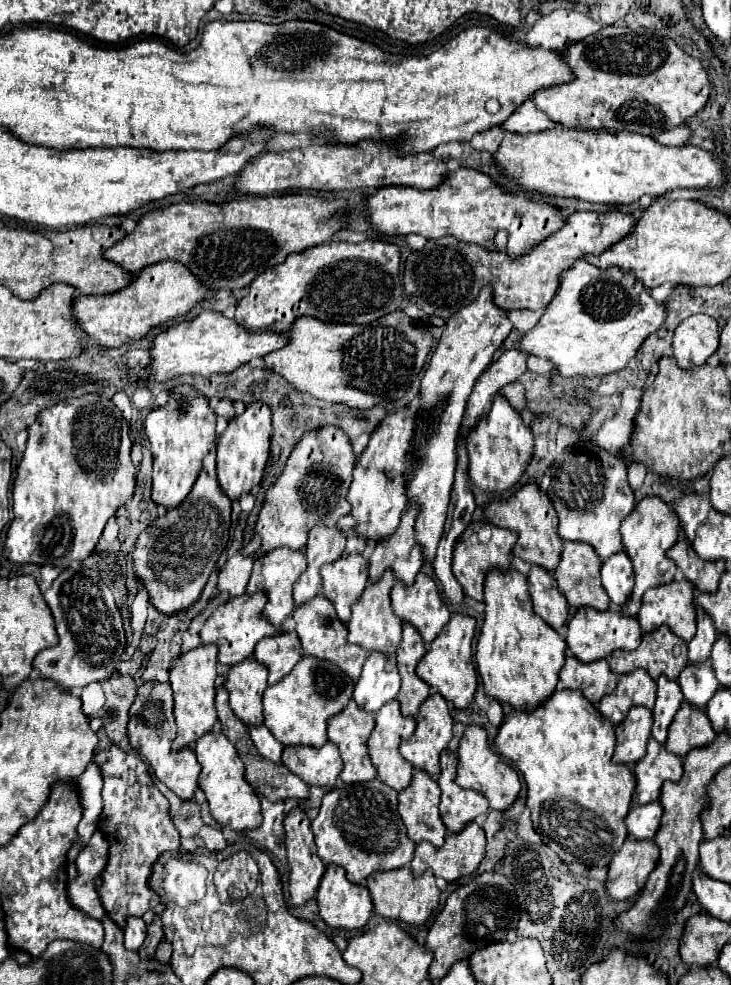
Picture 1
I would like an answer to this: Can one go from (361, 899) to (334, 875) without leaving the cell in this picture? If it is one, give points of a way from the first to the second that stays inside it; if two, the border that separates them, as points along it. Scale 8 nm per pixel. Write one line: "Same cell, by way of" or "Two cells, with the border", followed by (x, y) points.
Same cell, by way of (346, 889)

